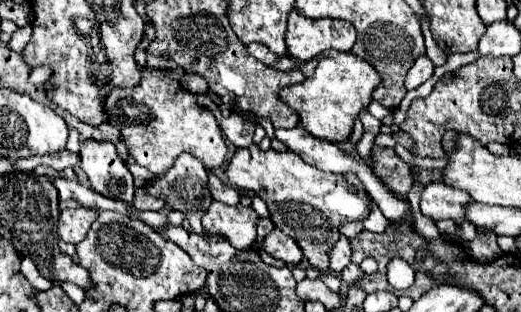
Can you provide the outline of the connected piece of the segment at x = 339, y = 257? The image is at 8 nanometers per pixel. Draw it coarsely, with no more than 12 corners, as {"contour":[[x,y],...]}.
{"contour":[[345,236],[331,252],[331,270],[341,274],[351,264],[351,244]]}

